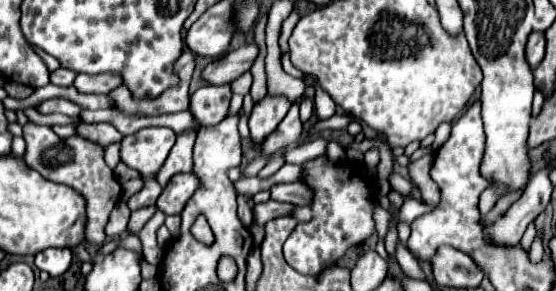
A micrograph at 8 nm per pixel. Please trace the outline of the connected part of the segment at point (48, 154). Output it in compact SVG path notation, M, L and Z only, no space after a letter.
M31 122L23 126L23 138L27 142L25 162L29 164L29 168L35 168L47 180L67 184L85 196L85 200L87 200L85 240L103 244L103 240L107 238L103 228L107 224L109 212L121 198L121 186L119 186L113 170L107 166L107 162L103 158L103 148L83 136L59 138L49 126L37 126Z

